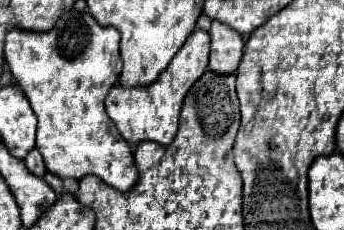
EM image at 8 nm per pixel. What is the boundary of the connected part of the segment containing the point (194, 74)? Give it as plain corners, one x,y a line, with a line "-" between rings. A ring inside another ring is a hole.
194,30
180,52
172,58
170,66
160,74
160,78
146,88
124,88
114,86
106,98
106,112
110,120
116,124
118,132
132,146
148,140
156,144
170,144
178,130
178,116
184,102
184,96
192,88
192,84
206,72
210,56
210,34
204,30

